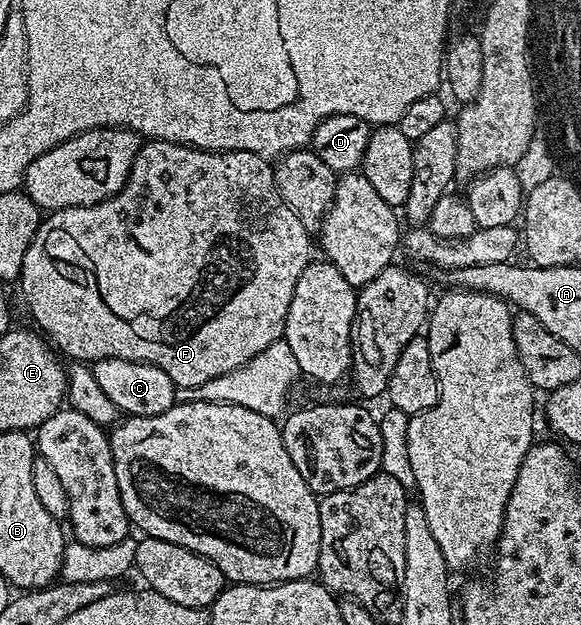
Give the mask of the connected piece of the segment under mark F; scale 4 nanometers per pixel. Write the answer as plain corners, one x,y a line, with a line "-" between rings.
151,139
139,146
126,184
112,198
87,207
51,211
43,218
32,245
28,245
28,253
24,253
20,284
22,295
26,298
26,307
31,317
38,322
37,330
67,360
90,365
96,359
120,357
124,361
151,363
164,369
164,373
172,377
175,387
195,387
252,361
256,353
264,353
272,341
285,336
288,305
292,305
296,281
300,281
300,273
304,273
312,261
310,239
311,232
307,231
300,217
296,217
296,213
292,213
292,209
280,197
271,160
247,151
201,151
179,143

